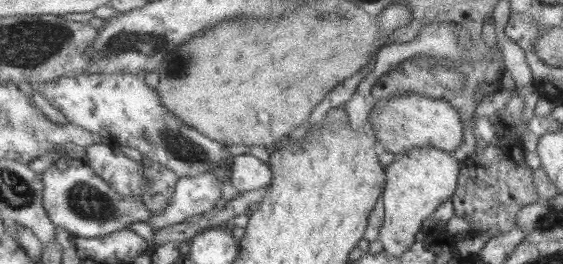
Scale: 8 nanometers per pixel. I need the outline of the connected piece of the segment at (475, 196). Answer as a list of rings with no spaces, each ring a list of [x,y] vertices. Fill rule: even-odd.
[[[505,146],[486,148],[482,154],[468,158],[462,166],[457,188],[452,196],[456,216],[470,220],[470,230],[474,235],[484,234],[489,228],[498,228],[498,235],[509,232],[517,225],[517,214],[523,208],[538,202],[532,186],[532,168],[528,163],[516,164],[508,156]]]

